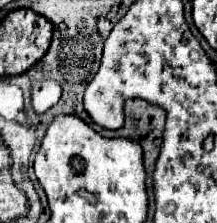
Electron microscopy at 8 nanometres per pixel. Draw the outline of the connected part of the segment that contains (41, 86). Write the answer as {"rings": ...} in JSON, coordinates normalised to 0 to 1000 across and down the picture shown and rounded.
{"rings":[[[207,354],[207,363],[180,363],[152,381],[152,489],[161,507],[207,507],[217,489],[235,489],[281,435],[281,390],[235,363],[235,354]]]}

